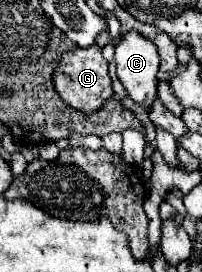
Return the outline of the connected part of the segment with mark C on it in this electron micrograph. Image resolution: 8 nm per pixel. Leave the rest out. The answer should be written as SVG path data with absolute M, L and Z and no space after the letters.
M124 33L116 45L114 61L116 75L126 87L128 95L134 101L150 107L156 101L160 65L156 45L152 45L142 33Z

